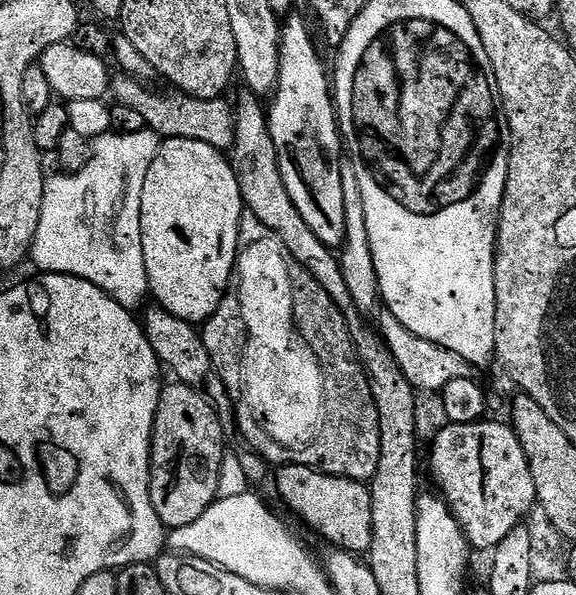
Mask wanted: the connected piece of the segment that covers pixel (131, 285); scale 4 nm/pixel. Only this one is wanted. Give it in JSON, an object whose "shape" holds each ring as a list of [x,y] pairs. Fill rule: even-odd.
{"shape":[[[143,129],[144,131],[132,131],[129,135],[115,135],[109,133],[103,136],[102,144],[104,148],[101,149],[97,155],[93,154],[84,164],[82,170],[76,174],[57,173],[53,179],[49,178],[43,184],[43,195],[39,205],[39,215],[37,217],[37,233],[32,241],[32,248],[30,252],[31,262],[34,261],[41,268],[39,269],[44,273],[51,273],[54,275],[74,275],[77,279],[85,279],[87,283],[93,283],[94,286],[102,288],[103,291],[109,293],[117,293],[121,291],[124,295],[133,295],[134,298],[140,299],[143,295],[149,294],[148,278],[146,277],[146,265],[142,257],[142,241],[140,240],[140,198],[142,197],[142,185],[144,184],[144,173],[146,164],[153,159],[156,154],[160,152],[160,145],[162,142],[161,136],[157,135],[151,129]],[[87,235],[93,235],[96,239],[112,239],[112,247],[108,247],[103,251],[100,247],[72,247],[76,243],[76,238],[84,239]]]}

